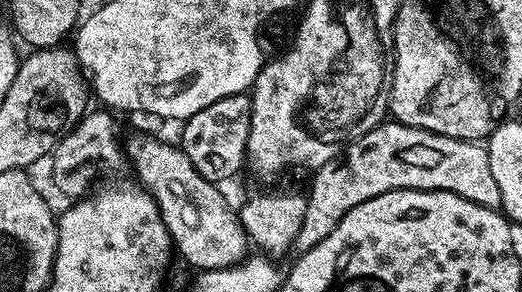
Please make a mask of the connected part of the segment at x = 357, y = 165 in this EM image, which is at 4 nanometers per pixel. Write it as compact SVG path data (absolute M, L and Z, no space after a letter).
M385 120L370 132L361 134L359 138L349 142L339 157L331 158L329 162L322 164L322 168L315 171L311 178L312 187L306 190L306 216L302 216L302 228L298 228L298 236L294 243L295 249L300 252L314 248L314 244L326 240L326 236L334 232L342 216L358 208L358 204L366 204L366 200L374 200L374 196L382 196L395 190L445 190L454 192L474 204L500 210L498 184L490 173L490 156L479 141L467 142L464 138L442 136L395 120Z

